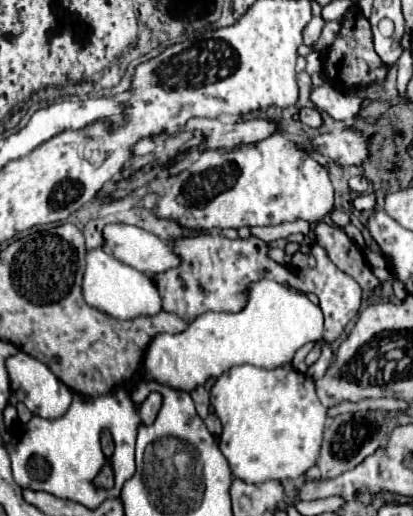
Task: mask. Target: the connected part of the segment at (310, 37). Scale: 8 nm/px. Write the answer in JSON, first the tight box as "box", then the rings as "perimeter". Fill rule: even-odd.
{"box":[303,17,325,45],"perimeter":[[[313,17],[313,19],[307,23],[307,27],[303,29],[303,43],[313,45],[313,43],[319,39],[319,35],[321,35],[323,25],[325,25],[325,21],[323,21],[321,17]]]}

